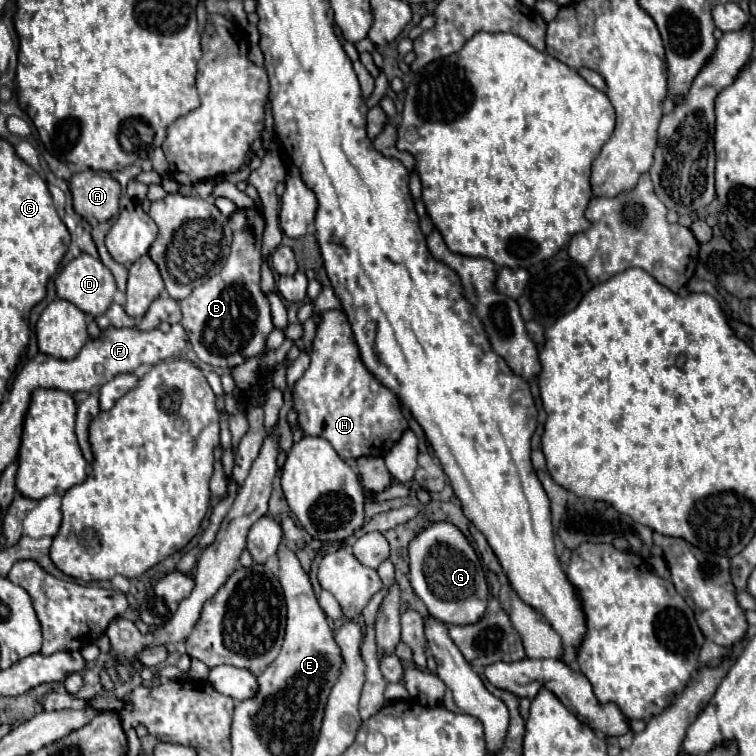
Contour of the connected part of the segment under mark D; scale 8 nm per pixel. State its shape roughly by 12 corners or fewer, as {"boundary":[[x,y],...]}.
{"boundary":[[89,254],[55,278],[61,300],[91,318],[111,306],[117,286]]}

